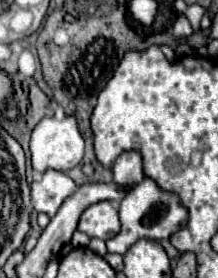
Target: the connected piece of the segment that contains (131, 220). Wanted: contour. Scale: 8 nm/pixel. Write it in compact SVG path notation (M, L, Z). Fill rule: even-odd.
M144 178L140 186L130 190L126 198L120 204L120 222L122 230L106 240L108 252L118 252L124 254L132 244L136 244L140 238L146 240L158 240L158 238L168 238L174 234L184 222L186 222L186 210L180 206L178 198L174 194L168 194L160 190L150 178Z

